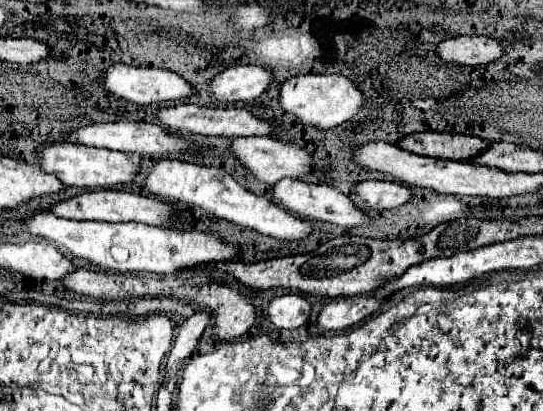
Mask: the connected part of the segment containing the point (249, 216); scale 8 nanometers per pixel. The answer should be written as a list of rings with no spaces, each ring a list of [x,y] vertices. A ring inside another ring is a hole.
[[[158,160],[154,168],[150,170],[146,178],[146,190],[160,200],[174,200],[190,206],[198,206],[202,210],[208,210],[210,214],[224,218],[228,222],[234,222],[238,226],[256,230],[264,236],[272,236],[280,242],[300,242],[306,240],[314,224],[306,218],[298,218],[272,202],[266,196],[256,196],[244,186],[240,186],[226,170],[222,168],[212,168],[212,166],[198,166],[190,162],[180,162],[180,160]]]

